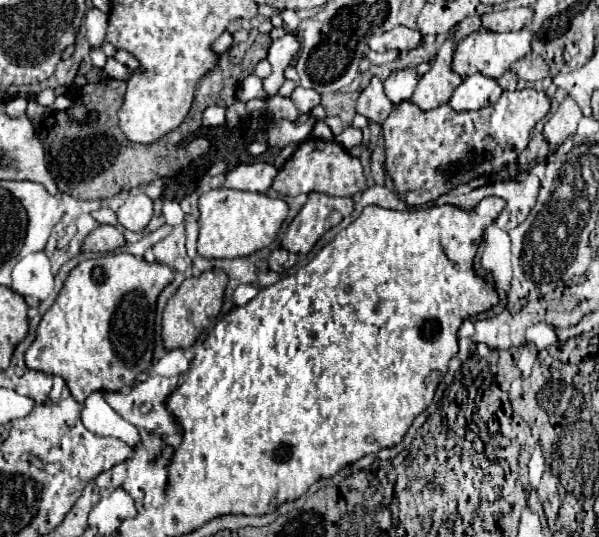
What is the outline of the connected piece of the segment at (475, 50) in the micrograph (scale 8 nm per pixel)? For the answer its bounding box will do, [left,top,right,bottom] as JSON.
[452,30,532,78]

